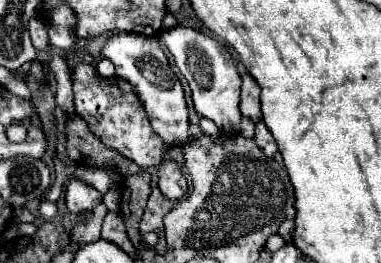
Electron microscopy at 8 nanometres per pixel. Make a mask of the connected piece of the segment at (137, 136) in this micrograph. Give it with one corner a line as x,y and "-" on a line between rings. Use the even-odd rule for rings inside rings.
79,63
71,73
71,81
77,115
87,121
91,133
95,133
107,147
127,155
143,169
163,161
163,149
167,151
167,145
153,133
137,95
131,91
131,85
125,79
105,79
95,71
93,65

